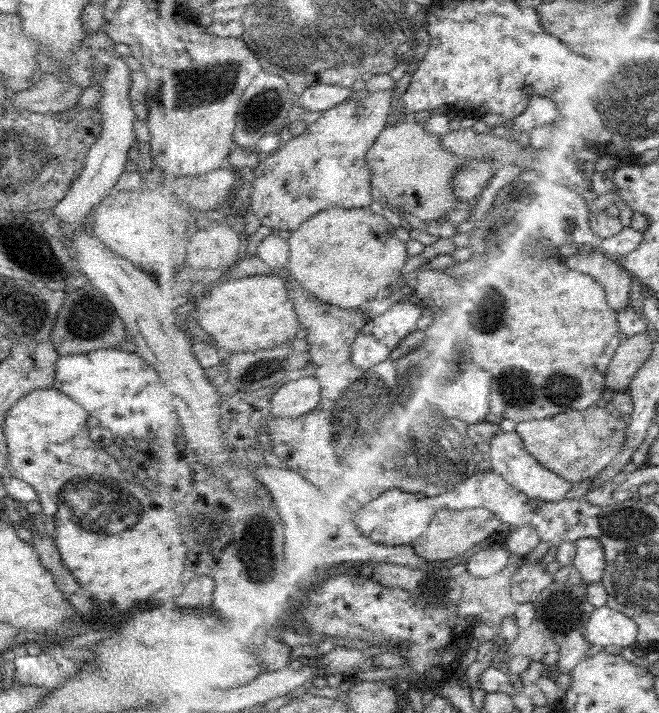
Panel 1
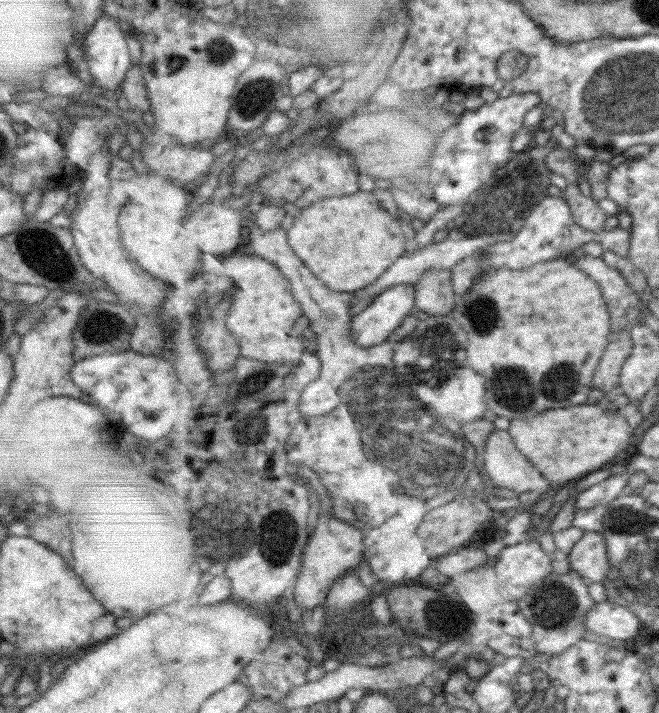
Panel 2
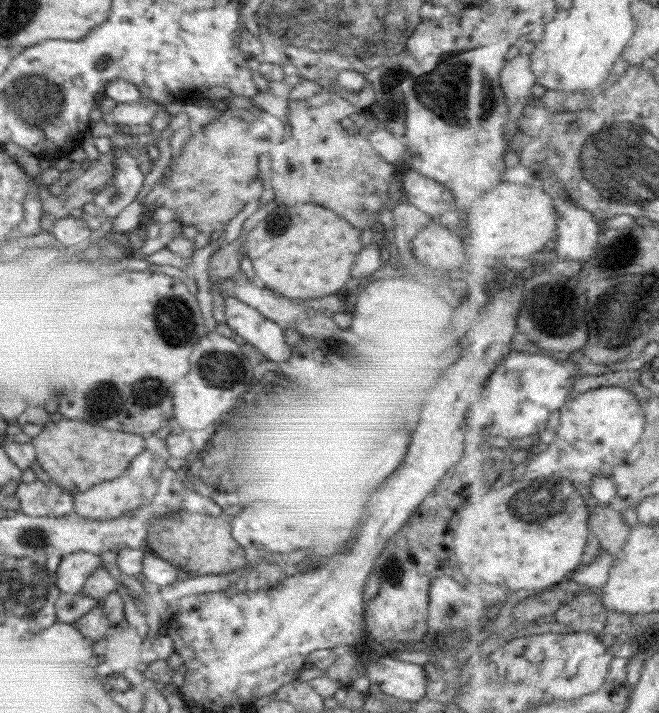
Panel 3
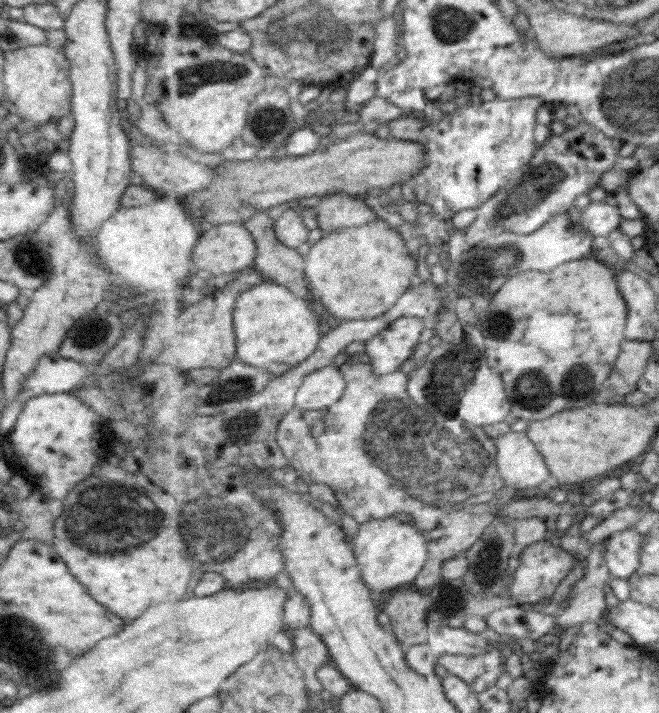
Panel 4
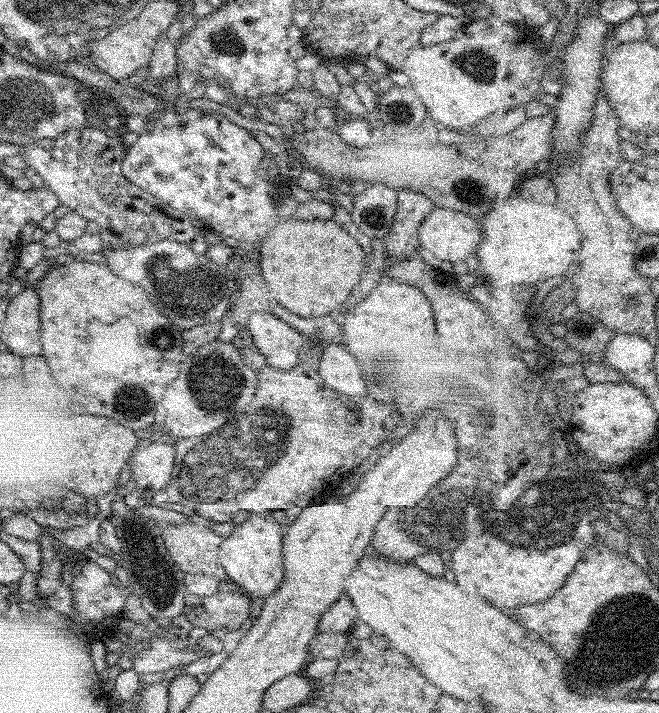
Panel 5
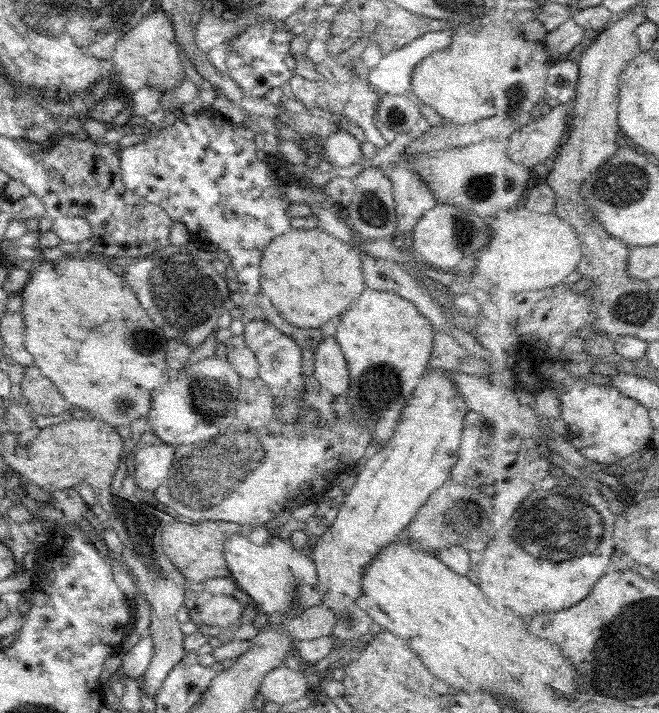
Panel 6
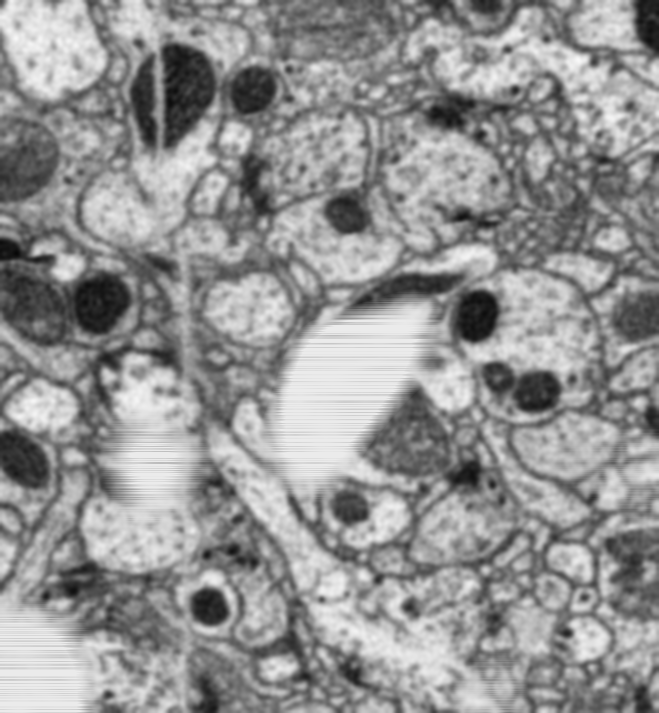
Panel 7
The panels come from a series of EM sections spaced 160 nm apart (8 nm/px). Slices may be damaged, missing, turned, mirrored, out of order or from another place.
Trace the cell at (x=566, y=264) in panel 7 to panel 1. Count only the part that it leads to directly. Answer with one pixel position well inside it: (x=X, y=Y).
(x=606, y=270)

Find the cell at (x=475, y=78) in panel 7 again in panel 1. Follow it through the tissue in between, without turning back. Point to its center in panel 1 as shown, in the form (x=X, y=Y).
(x=633, y=97)

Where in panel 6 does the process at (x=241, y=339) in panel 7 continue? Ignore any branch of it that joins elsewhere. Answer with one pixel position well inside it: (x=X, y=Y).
(x=385, y=343)

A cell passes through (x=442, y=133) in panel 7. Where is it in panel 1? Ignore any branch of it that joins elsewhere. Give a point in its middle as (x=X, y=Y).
(x=413, y=170)

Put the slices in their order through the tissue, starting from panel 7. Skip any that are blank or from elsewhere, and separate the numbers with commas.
7, 3, 1, 2, 4, 5, 6

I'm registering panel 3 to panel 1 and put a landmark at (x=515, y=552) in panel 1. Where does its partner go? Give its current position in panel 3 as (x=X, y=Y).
(x=135, y=565)

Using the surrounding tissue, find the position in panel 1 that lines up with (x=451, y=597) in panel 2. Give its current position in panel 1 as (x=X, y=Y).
(x=444, y=578)

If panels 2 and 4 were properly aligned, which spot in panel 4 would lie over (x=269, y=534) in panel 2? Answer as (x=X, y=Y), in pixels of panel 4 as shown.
(x=258, y=533)

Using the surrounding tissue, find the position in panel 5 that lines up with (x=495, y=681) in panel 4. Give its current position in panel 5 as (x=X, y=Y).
(x=148, y=692)

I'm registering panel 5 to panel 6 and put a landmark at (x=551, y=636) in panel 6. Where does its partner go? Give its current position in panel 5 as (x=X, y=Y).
(x=522, y=631)

